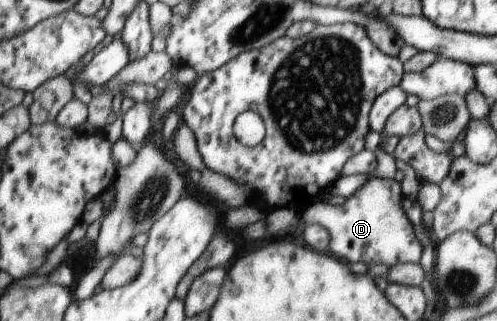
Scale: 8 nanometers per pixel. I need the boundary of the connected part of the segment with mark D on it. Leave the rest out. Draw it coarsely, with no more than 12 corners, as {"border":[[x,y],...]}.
{"border":[[369,178],[303,225],[351,263],[418,263],[402,182]]}

